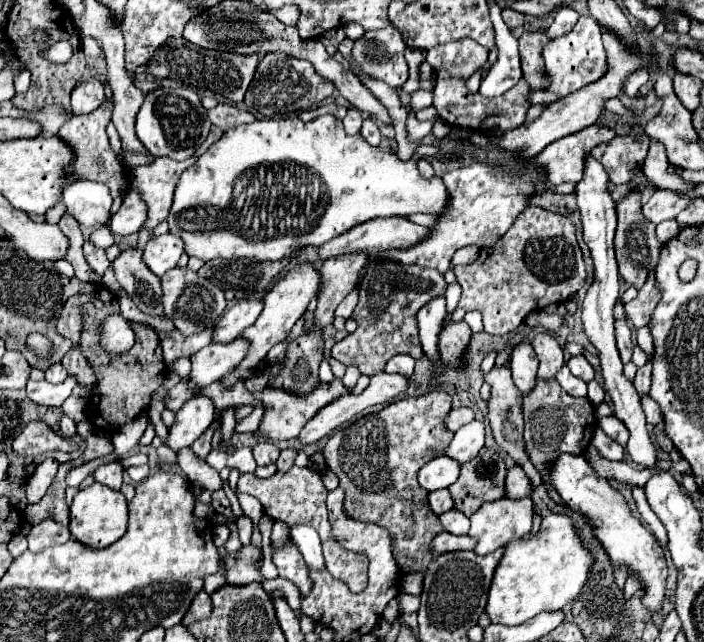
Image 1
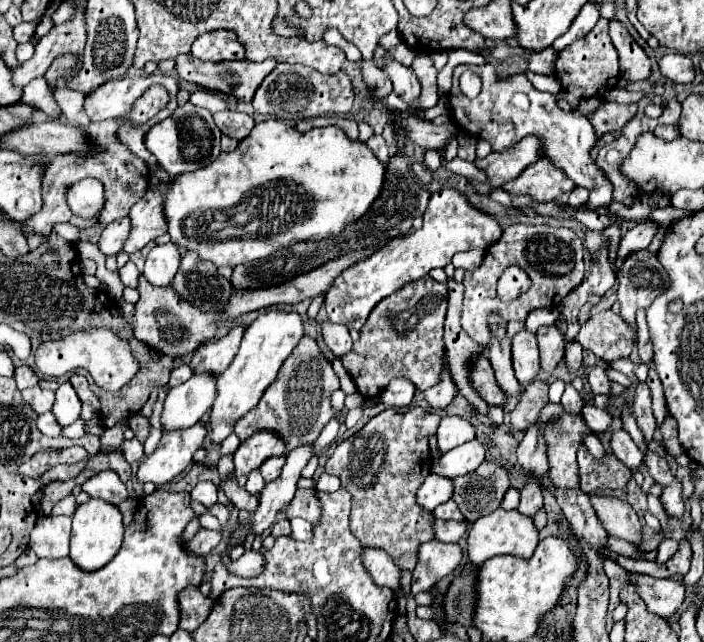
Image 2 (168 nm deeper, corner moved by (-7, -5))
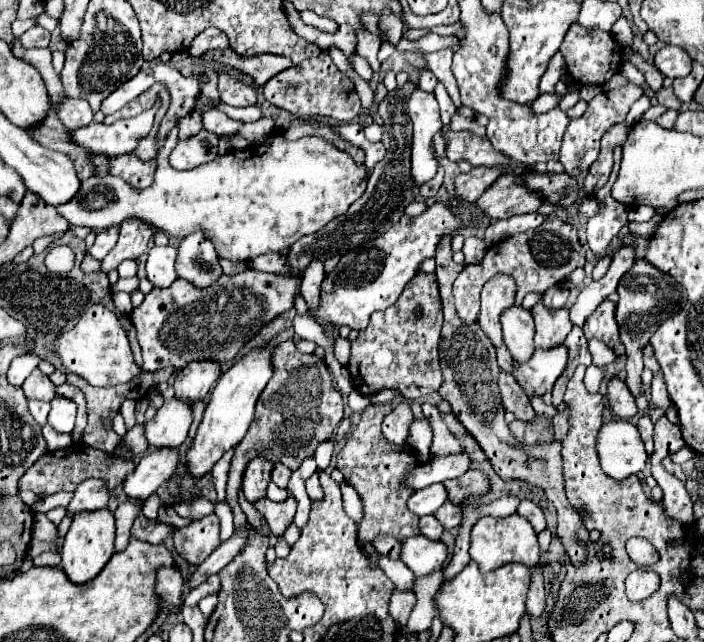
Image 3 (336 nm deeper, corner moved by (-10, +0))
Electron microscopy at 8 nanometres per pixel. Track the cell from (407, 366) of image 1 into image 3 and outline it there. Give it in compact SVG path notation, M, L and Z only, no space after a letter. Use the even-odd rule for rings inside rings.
M398 402L394 410L382 422L382 436L392 444L404 444L408 436L408 426L414 420L412 410L406 402Z

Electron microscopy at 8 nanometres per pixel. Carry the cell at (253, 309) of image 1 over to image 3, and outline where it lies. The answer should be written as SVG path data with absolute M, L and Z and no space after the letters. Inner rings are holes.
M192 362L174 380L176 398L182 402L198 402L208 396L212 386L220 376L220 366L216 362Z

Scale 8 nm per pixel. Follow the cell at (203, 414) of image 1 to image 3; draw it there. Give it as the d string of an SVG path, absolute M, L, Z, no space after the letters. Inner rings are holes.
M154 450L152 454L144 454L132 474L124 480L124 492L128 498L146 500L156 492L160 484L164 484L178 466L178 450Z

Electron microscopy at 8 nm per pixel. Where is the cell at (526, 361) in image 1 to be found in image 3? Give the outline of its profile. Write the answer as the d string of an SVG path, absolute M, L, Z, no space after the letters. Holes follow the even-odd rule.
M510 306L500 316L504 344L508 346L512 358L526 362L534 354L534 322L530 310L522 306Z

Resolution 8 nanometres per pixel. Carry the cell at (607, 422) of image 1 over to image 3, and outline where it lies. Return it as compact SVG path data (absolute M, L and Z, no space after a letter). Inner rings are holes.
M628 420L606 422L598 432L596 452L600 468L616 482L644 470L648 460L640 432Z

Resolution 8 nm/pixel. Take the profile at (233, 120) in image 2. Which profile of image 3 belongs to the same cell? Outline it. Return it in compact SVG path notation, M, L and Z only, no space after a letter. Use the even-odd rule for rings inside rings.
M216 108L202 114L202 128L216 136L232 136L238 132L240 126L242 126L242 122L228 118L224 112L220 112Z

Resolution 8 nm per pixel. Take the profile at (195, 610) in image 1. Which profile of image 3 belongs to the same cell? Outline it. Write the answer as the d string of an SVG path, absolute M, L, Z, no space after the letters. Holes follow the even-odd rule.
M162 566L156 570L156 594L170 604L170 612L176 612L182 604L184 580L174 566Z

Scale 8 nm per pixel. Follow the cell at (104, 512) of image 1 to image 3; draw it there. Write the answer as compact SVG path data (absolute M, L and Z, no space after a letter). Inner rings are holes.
M106 508L92 514L78 514L72 520L72 526L60 550L60 556L62 556L60 568L64 570L68 580L74 584L84 584L84 582L90 582L94 576L98 576L100 570L106 566L106 562L114 554L114 536L116 536L114 516Z

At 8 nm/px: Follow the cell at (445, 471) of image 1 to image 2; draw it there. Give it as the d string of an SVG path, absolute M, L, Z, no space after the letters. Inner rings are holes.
M429 473L417 491L417 503L427 511L433 511L437 505L445 503L453 495L453 489L453 479Z

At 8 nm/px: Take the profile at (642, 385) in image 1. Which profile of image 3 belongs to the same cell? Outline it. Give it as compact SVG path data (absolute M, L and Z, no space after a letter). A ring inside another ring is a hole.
M642 416L638 420L638 430L642 434L642 440L646 444L646 452L648 454L652 454L652 446L654 446L654 442L652 442L652 428L654 428L654 424L652 424L652 420L648 416Z

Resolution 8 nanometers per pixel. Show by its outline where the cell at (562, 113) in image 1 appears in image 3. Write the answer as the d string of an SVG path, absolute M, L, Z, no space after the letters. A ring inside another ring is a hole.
M472 168L468 174L458 174L454 180L456 196L466 202L476 202L476 198L480 198L480 194L488 190L488 186L498 176L500 174L496 174L496 170L480 170L480 168Z

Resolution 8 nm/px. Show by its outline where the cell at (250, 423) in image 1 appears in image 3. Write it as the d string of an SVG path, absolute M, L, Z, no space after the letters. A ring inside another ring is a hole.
M228 450L228 454L224 454L224 458L220 458L220 462L216 462L212 470L212 484L218 492L218 502L226 500L226 478L228 478L232 456L234 456L234 450Z

